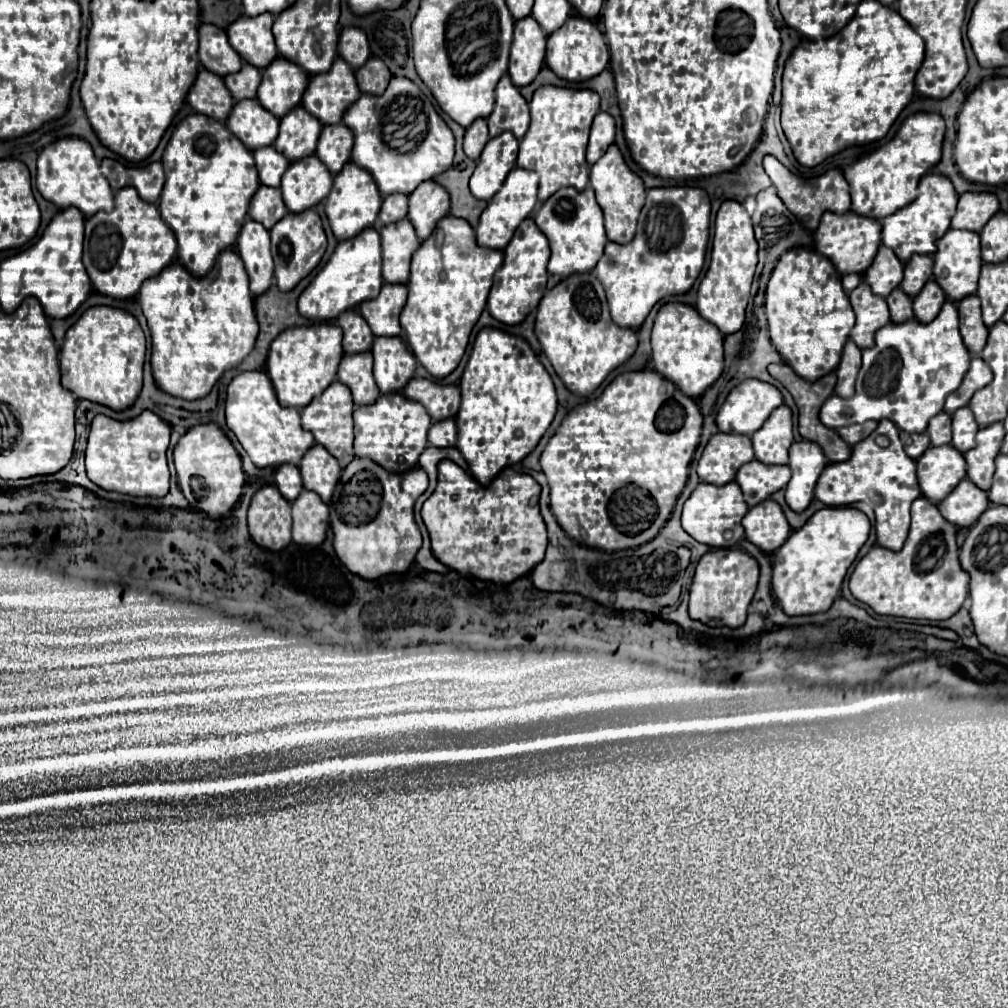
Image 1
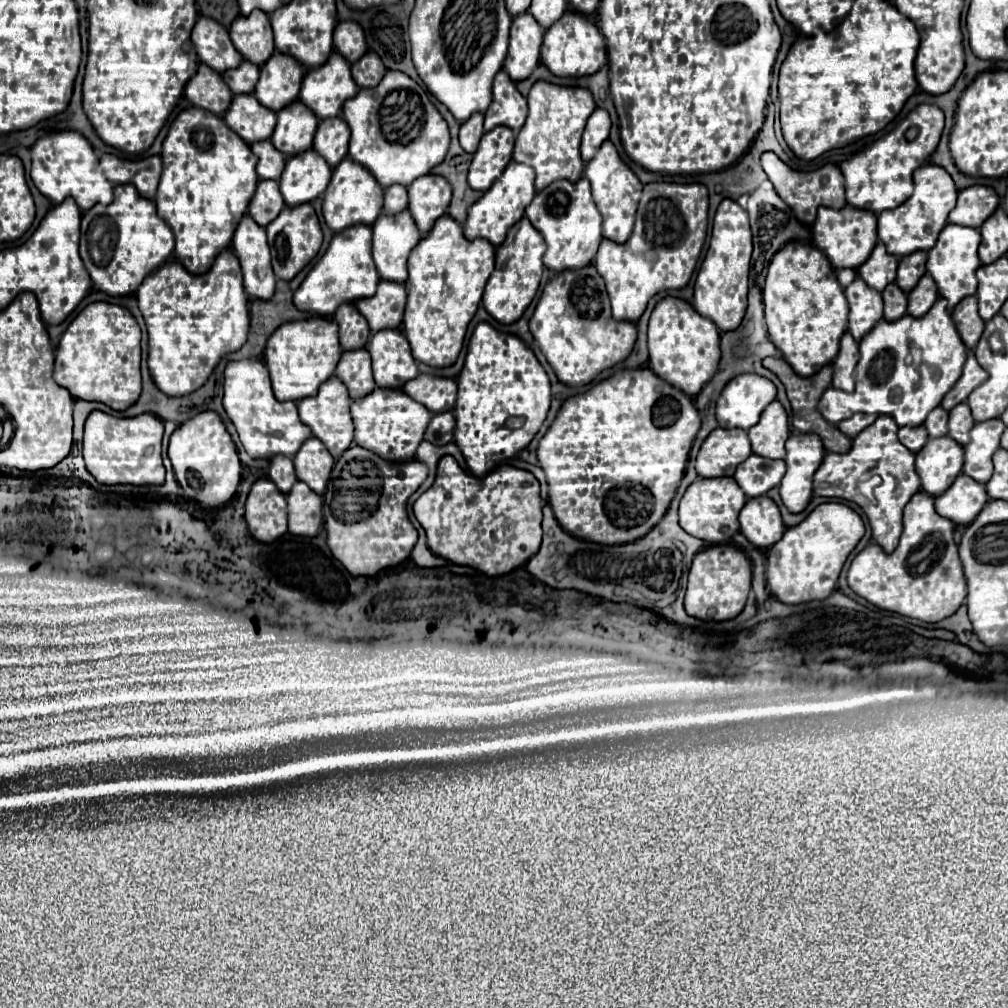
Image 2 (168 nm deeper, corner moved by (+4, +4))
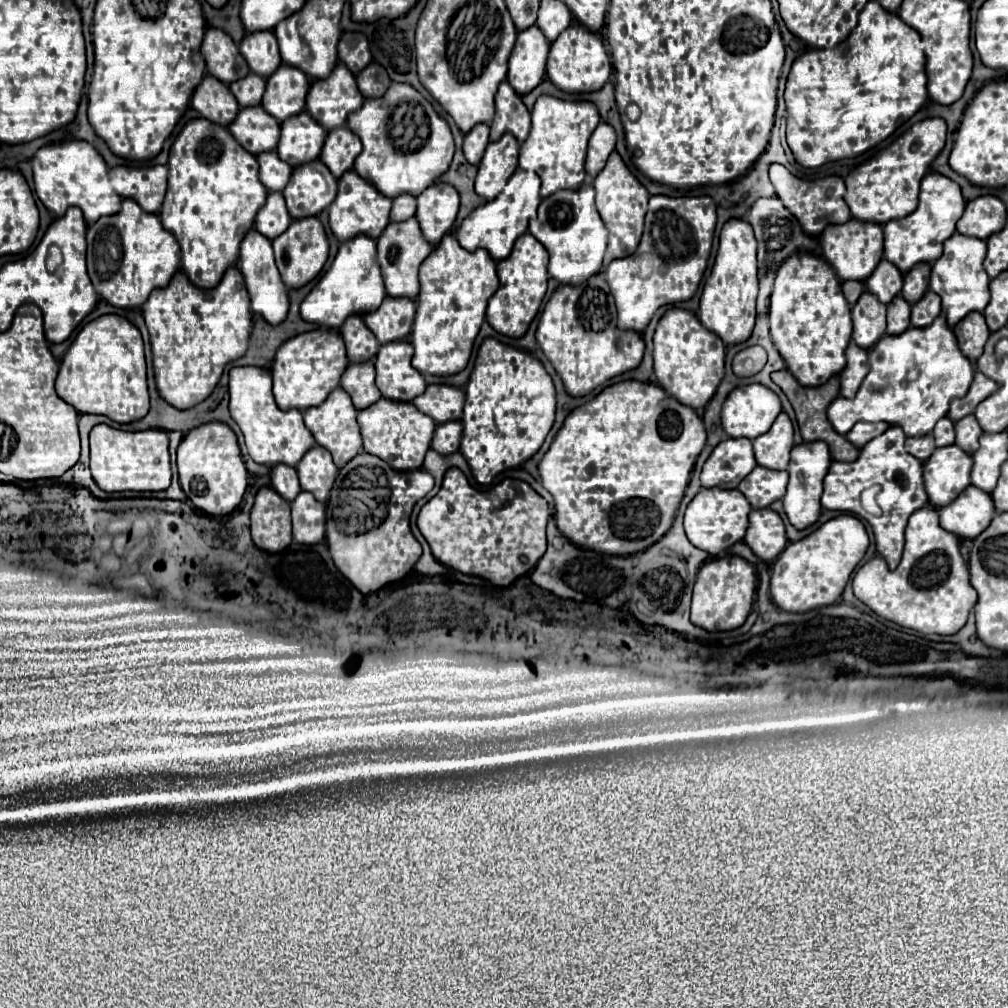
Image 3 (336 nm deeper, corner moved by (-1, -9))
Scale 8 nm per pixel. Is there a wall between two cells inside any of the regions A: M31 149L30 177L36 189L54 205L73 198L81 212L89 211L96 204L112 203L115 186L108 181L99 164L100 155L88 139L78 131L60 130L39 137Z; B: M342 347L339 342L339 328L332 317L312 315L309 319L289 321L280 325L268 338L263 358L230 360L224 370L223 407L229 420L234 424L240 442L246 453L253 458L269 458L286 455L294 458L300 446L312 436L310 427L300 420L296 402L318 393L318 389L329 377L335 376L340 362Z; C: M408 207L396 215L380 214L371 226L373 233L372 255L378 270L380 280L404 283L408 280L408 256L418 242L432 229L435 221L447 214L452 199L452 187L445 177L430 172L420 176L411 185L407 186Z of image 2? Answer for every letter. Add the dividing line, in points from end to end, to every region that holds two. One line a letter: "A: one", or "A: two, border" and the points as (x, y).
A: one
B: two, border (262, 359), (268, 371), (273, 394), (279, 400), (293, 400), (295, 402)
C: two, border (407, 207), (417, 229), (423, 236)

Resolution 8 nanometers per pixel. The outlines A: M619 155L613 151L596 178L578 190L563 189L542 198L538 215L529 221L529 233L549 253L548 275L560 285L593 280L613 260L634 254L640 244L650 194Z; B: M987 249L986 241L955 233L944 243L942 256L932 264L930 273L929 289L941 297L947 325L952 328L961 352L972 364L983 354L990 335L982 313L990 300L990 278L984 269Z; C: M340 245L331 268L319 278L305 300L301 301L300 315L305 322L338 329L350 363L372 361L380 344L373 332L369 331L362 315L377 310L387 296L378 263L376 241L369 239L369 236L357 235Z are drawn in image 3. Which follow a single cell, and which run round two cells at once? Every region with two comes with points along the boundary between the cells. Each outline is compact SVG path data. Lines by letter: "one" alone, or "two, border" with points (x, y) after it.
A: two, border (591, 182), (595, 191), (595, 207), (607, 230), (607, 245), (601, 263), (603, 267)
B: two, border (981, 312), (971, 311), (952, 329)
C: two, border (361, 315), (352, 313), (340, 325), (339, 329)

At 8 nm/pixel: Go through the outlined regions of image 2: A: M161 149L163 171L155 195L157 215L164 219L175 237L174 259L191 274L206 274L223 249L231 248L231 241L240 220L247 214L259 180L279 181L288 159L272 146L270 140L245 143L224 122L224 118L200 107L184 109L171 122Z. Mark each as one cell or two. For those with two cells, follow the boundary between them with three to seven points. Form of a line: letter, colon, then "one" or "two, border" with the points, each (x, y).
A: two, border (250, 144), (250, 150), (256, 157), (255, 173), (259, 179)

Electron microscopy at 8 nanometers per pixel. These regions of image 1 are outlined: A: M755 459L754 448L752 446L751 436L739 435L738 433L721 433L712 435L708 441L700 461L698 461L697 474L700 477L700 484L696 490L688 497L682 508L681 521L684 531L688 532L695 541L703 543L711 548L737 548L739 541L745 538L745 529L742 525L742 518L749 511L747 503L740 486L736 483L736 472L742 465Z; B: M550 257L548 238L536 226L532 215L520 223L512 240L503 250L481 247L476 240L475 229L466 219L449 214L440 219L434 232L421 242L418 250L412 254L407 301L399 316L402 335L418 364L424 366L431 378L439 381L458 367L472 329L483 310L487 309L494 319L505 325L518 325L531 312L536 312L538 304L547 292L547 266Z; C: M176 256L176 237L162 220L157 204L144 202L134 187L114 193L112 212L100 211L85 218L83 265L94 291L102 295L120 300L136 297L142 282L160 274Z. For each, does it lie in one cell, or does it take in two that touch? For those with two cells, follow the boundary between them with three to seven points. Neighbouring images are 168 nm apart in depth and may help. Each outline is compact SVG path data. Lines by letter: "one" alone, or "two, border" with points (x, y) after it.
A: two, border (734, 481), (731, 480), (721, 485), (701, 482)
B: two, border (503, 250), (503, 260), (493, 275), (486, 300), (486, 308)
C: one

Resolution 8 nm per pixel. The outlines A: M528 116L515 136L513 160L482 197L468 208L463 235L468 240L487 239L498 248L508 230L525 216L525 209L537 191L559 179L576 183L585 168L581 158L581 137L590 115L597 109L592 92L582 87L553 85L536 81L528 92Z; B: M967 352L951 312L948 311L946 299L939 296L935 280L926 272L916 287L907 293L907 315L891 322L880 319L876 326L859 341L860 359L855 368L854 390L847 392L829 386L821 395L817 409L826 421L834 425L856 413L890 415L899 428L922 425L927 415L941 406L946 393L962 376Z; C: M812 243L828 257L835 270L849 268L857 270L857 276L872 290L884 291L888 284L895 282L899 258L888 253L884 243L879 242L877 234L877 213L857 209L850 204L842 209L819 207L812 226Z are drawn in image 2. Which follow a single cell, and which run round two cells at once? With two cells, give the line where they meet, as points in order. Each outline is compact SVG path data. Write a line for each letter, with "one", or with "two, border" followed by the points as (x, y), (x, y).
A: two, border (513, 160), (524, 162), (532, 168), (534, 172), (534, 187), (537, 190)
B: two, border (938, 295), (923, 315), (913, 316), (909, 313), (907, 314)
C: two, border (878, 241), (868, 256), (857, 270)

